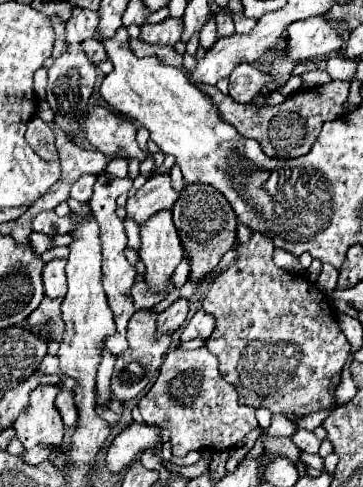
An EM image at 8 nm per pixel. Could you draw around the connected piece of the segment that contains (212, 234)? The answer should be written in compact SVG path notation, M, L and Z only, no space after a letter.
M193 183L181 191L181 199L171 209L175 227L181 235L181 243L191 259L191 279L201 279L207 271L217 267L223 253L229 251L235 243L237 217L225 197L207 183Z

